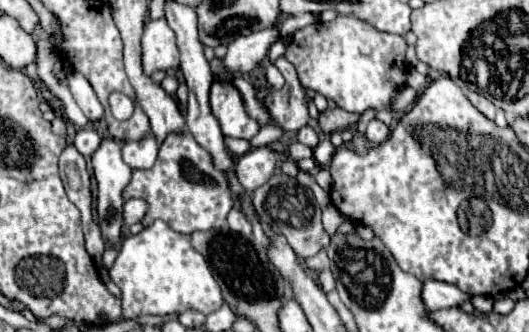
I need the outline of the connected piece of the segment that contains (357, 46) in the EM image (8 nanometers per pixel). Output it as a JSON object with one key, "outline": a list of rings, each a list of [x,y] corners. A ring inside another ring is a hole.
{"outline":[[[337,16],[331,22],[317,22],[303,30],[297,30],[291,40],[285,58],[295,66],[299,82],[303,88],[323,94],[327,100],[333,100],[339,108],[347,112],[361,114],[369,108],[373,110],[393,110],[391,104],[399,88],[407,84],[407,64],[405,64],[407,42],[399,34],[381,34],[365,22],[357,22],[349,16]]]}

